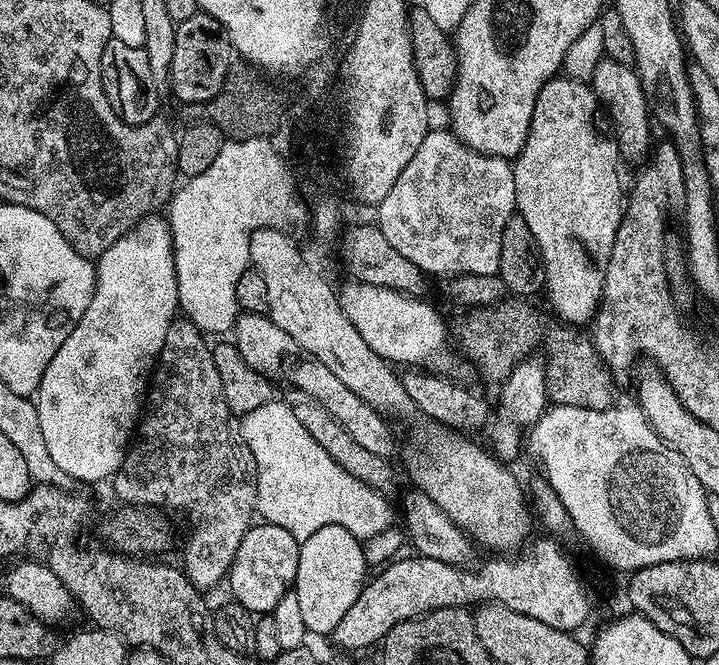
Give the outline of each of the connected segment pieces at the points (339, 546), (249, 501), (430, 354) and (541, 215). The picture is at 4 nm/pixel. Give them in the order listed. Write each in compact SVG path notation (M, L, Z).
M341 524L322 526L322 530L314 530L309 536L303 537L294 591L298 607L302 610L302 622L306 622L309 633L317 632L327 637L338 626L338 622L342 622L346 610L354 606L369 575L364 548L365 545Z
M187 318L173 320L170 330L166 330L166 342L162 342L160 356L146 389L138 431L124 454L122 466L111 477L111 484L121 505L157 510L169 508L172 512L188 515L192 529L184 540L182 571L192 585L207 590L227 577L234 554L238 554L238 546L242 546L242 538L257 515L256 463L254 454L250 454L250 446L246 446L240 435L240 420L232 415L230 406L226 406L222 378L218 378L209 341Z
M348 282L344 289L339 289L338 295L346 318L366 338L366 346L383 360L396 366L423 366L436 374L452 374L455 370L457 353L454 348L452 353L448 345L448 328L425 299L359 282Z
M560 74L547 80L534 102L528 137L512 164L516 212L526 218L526 226L530 226L530 234L534 234L536 245L540 247L546 297L568 326L587 325L600 307L604 271L610 262L610 250L614 250L614 238L626 203L625 193L620 193L620 148L615 139L608 137L607 140L596 133L596 124L592 121L596 108L596 94L583 79L569 79Z

